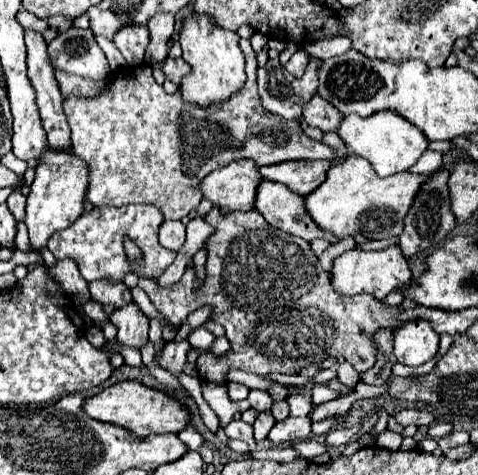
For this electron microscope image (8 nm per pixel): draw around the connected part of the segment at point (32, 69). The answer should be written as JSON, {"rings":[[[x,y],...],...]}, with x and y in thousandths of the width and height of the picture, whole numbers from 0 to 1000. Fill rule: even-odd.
{"rings":[[[50,59],[50,88],[54,88],[54,109],[59,109],[59,122],[54,122],[59,164],[67,168],[67,181],[75,189],[75,215],[79,215],[79,227],[84,227],[84,244],[88,244],[88,261],[92,261],[92,274],[96,274],[96,286],[100,286],[100,303],[117,316],[142,316],[151,307],[146,303],[146,269],[142,269],[142,257],[138,257],[138,244],[134,244],[134,232],[130,232],[130,202],[126,202],[126,189],[121,189],[121,173],[113,164],[109,131],[100,122],[96,88],[79,67],[59,63],[59,59]]]}

